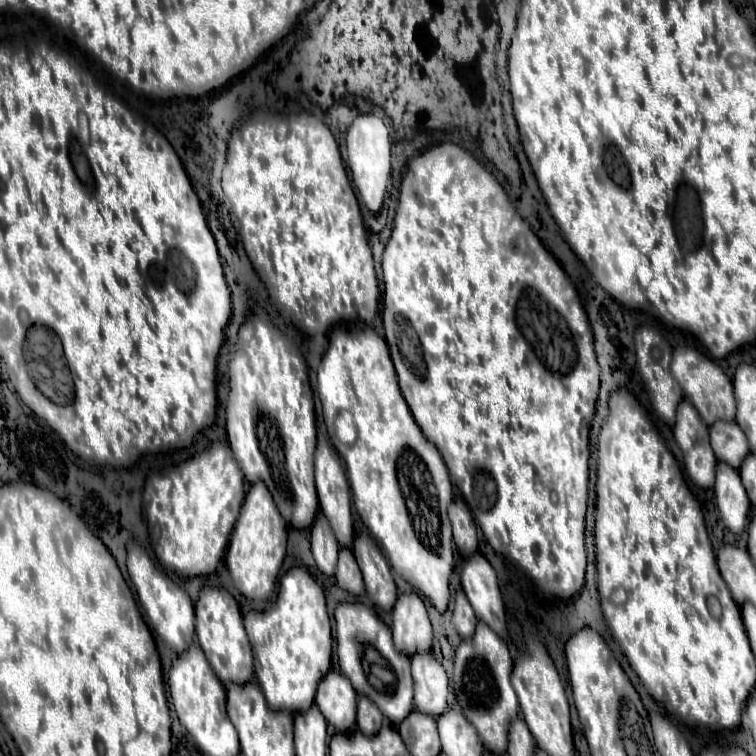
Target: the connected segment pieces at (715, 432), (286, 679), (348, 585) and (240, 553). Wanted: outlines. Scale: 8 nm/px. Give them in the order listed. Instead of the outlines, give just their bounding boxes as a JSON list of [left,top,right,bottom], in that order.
[[710,421,750,467],[244,567,332,711],[336,547,364,595],[226,481,288,599]]

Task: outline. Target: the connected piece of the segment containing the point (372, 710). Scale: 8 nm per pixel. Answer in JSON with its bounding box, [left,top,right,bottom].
[356,697,384,735]

